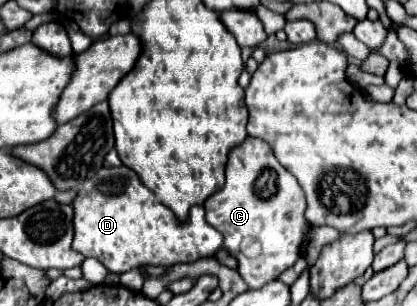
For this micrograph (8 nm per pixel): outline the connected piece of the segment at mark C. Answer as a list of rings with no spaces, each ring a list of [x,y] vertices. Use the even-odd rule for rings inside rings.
[[[248,137],[240,147],[230,153],[226,165],[226,183],[204,203],[204,209],[208,223],[224,237],[222,249],[226,249],[228,255],[238,261],[238,273],[250,289],[260,289],[260,285],[278,279],[282,271],[292,267],[302,257],[302,245],[312,229],[312,225],[304,217],[304,193],[300,191],[300,185],[296,183],[296,179],[292,179],[292,175],[288,175],[288,171],[284,171],[284,167],[272,155],[272,149],[266,143],[260,143],[260,139],[252,137]],[[254,243],[258,245],[256,251],[244,249],[244,245]]]

